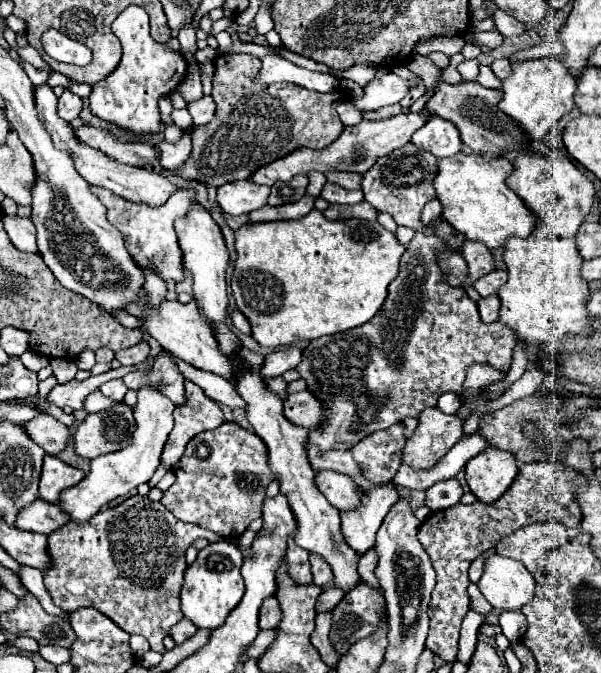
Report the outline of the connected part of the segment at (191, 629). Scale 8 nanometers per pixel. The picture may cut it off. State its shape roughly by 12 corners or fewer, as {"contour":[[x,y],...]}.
{"contour":[[183,618],[169,630],[175,644],[185,642],[197,632],[191,620]]}

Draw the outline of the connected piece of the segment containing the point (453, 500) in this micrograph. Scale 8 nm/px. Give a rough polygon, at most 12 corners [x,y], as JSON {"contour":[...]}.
{"contour":[[455,478],[441,480],[427,490],[433,512],[455,506],[463,488]]}

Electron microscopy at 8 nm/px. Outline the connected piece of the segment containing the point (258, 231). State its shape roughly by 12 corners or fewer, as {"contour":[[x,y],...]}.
{"contour":[[247,222],[231,292],[259,346],[369,322],[401,246],[379,222]]}

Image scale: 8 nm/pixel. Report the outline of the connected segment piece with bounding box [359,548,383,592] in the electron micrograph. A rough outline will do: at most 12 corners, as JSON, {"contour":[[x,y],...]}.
{"contour":[[371,548],[359,560],[359,576],[383,592],[375,576],[377,552]]}

